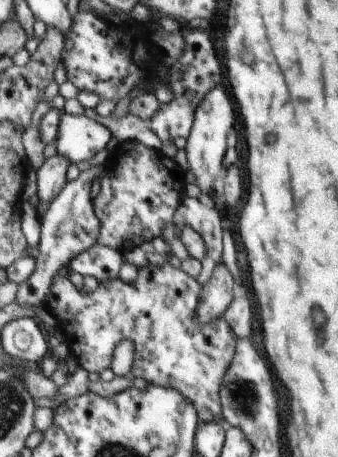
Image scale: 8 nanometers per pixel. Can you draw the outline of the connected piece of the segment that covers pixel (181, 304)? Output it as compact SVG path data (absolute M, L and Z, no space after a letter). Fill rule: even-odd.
M166 263L163 267L141 270L132 284L126 284L120 278L99 282L98 288L88 294L82 294L70 282L70 278L56 275L45 307L50 308L50 313L56 316L55 331L60 343L88 372L100 373L111 368L118 343L124 339L133 340L136 343L136 358L132 370L134 378L143 378L149 384L179 390L197 406L200 423L223 422L222 381L237 353L239 336L225 318L209 325L201 325L197 321L202 293L203 286L197 278L182 268L174 268L172 264Z

